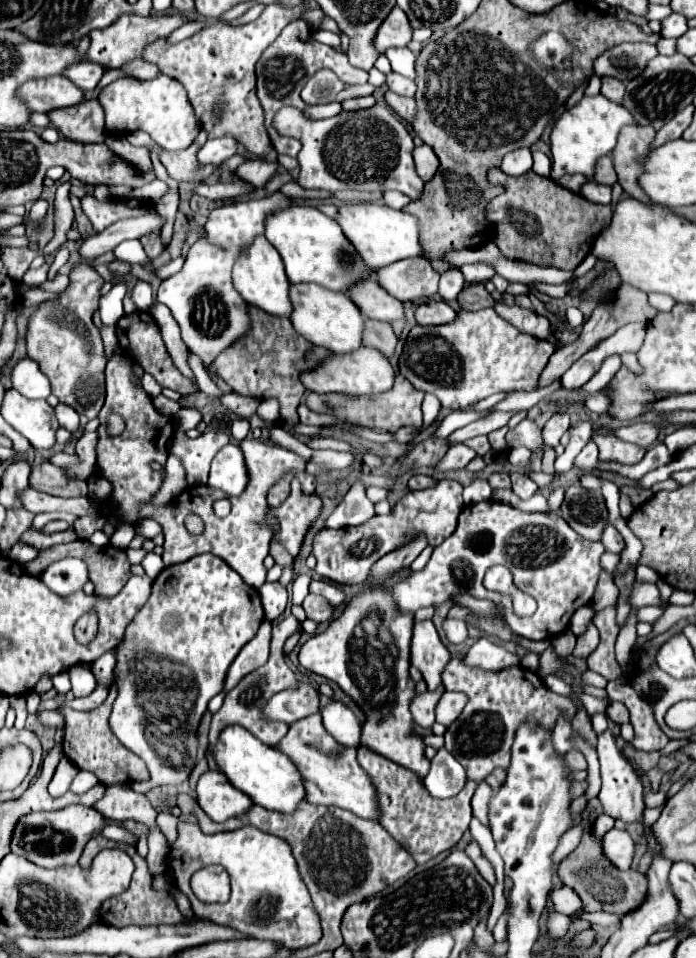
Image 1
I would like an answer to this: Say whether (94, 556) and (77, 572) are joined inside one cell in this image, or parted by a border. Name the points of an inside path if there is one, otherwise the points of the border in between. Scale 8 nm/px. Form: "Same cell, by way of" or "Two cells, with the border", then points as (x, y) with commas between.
Two cells, with the border (39, 576), (52, 563), (71, 557), (80, 558), (86, 562), (89, 580)

